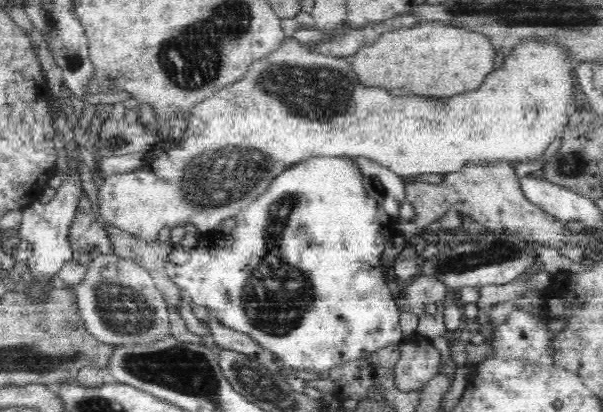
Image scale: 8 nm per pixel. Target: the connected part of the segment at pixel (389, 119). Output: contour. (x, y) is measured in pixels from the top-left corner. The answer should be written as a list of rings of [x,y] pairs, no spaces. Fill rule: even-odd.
[[[286,37],[276,51],[272,51],[263,59],[258,59],[256,65],[252,67],[252,71],[248,71],[248,75],[240,83],[236,83],[236,87],[232,87],[232,91],[224,91],[224,95],[214,95],[213,97],[216,99],[207,100],[196,106],[192,115],[188,117],[188,129],[186,129],[181,140],[162,141],[156,144],[152,150],[144,154],[144,162],[136,171],[124,175],[104,177],[102,185],[98,187],[99,212],[108,224],[134,235],[137,239],[150,243],[150,241],[159,239],[159,232],[164,227],[174,228],[192,224],[202,233],[217,232],[224,219],[235,217],[241,209],[252,203],[252,200],[264,193],[268,189],[269,183],[278,174],[285,171],[288,166],[313,156],[368,158],[385,166],[402,178],[422,175],[423,173],[445,174],[455,172],[468,163],[484,164],[498,160],[511,160],[512,162],[536,160],[547,150],[548,145],[554,139],[562,139],[566,125],[568,125],[568,119],[577,109],[574,95],[576,95],[579,87],[576,85],[575,64],[569,56],[569,51],[556,46],[555,43],[536,41],[520,43],[515,51],[508,55],[508,58],[504,58],[502,68],[488,73],[482,86],[476,91],[476,95],[468,95],[468,99],[456,99],[456,103],[452,103],[452,107],[444,107],[444,111],[440,111],[440,107],[432,107],[432,103],[424,103],[424,99],[388,99],[388,95],[384,95],[384,91],[364,91],[364,86],[356,87],[357,75],[353,73],[352,66],[346,59],[322,55],[310,49],[308,45],[296,41],[293,37]]]

